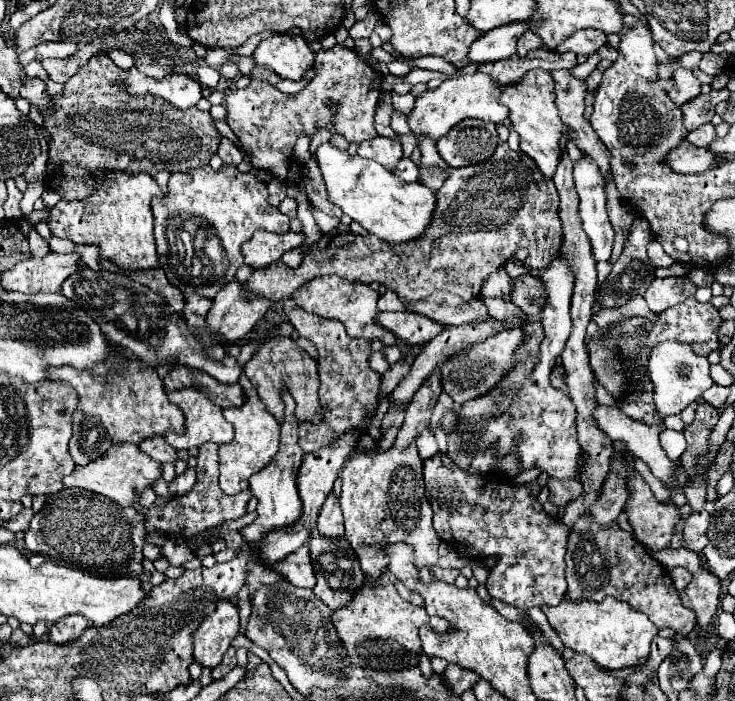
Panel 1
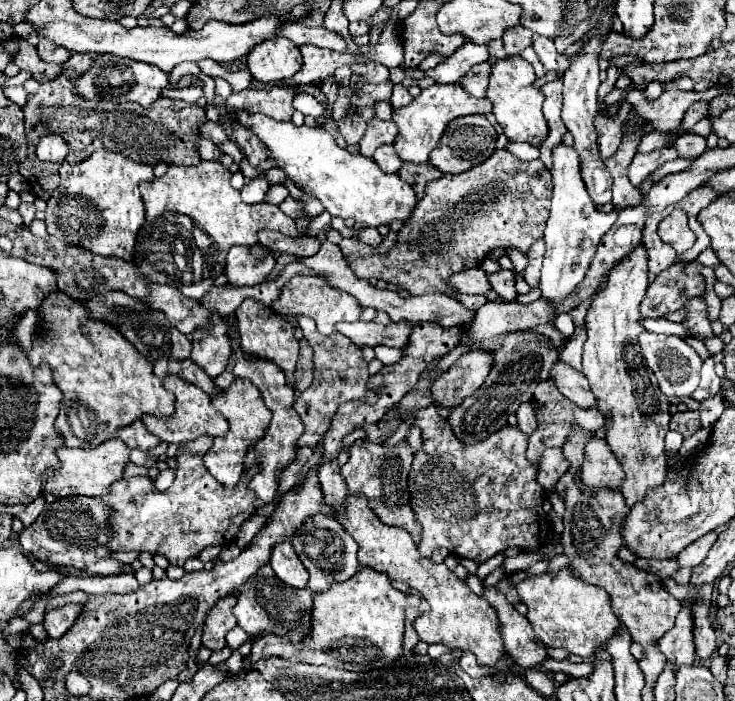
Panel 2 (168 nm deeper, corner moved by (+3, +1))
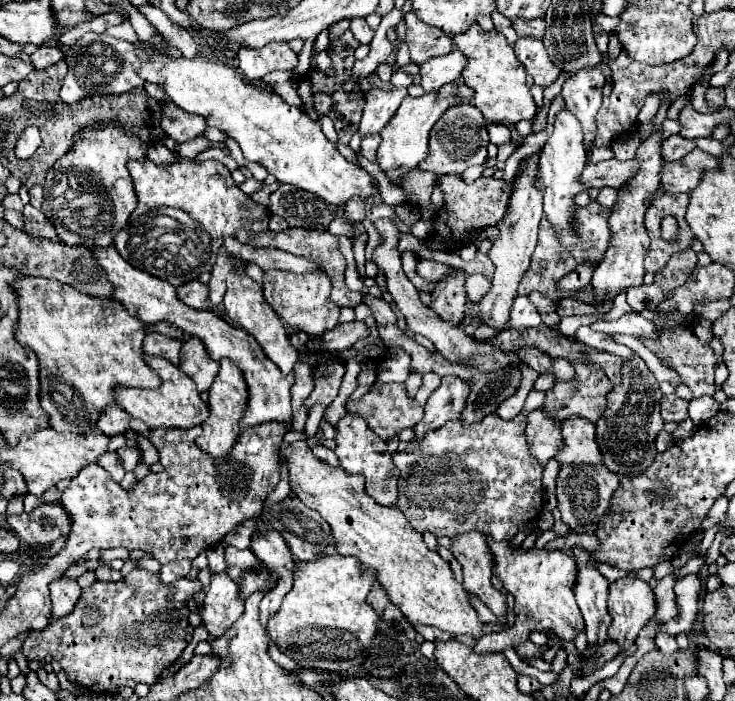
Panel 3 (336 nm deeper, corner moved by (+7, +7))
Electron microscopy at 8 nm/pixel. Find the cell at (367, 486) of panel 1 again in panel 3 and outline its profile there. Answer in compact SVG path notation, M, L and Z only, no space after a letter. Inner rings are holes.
M346 414L338 424L336 424L336 456L340 460L340 466L348 474L362 474L366 478L366 494L374 498L380 504L394 506L396 504L396 480L398 480L398 468L392 462L392 456L386 448L386 442L380 440L370 428L368 422L358 416L358 414Z

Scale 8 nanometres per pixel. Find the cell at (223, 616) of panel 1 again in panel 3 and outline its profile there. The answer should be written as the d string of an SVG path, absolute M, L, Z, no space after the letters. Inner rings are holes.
M214 574L212 584L204 598L204 610L200 612L212 638L218 638L228 626L242 616L244 600L240 598L238 584L226 574Z

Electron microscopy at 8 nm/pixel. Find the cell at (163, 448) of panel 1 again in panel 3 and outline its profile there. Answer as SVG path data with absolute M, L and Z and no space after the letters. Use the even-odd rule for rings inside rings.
M110 404L106 410L102 410L102 418L98 418L98 428L106 436L124 434L128 428L128 420L130 416L118 404Z

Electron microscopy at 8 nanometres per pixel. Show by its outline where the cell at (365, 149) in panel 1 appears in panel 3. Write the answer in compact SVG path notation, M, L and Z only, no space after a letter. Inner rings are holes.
M372 86L368 96L366 96L366 106L362 112L360 120L360 136L380 132L388 120L396 114L402 98L408 96L406 88L394 88L394 90L384 90L378 86Z

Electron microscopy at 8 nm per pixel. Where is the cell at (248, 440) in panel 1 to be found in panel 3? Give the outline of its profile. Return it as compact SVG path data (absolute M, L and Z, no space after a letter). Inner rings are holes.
M222 358L220 362L220 370L218 376L210 388L210 400L208 400L208 408L210 408L210 418L206 418L206 422L202 422L204 432L198 436L196 444L208 452L212 458L220 458L226 452L232 450L232 446L236 444L236 438L240 434L240 418L246 410L248 404L248 388L246 388L246 380L242 378L242 372L238 370L238 366L234 366L228 358Z

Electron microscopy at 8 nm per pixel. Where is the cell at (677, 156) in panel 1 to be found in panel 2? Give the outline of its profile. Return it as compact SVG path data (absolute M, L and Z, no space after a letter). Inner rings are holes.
M674 146L654 150L654 152L648 152L648 154L636 154L632 164L628 166L628 178L634 186L638 186L650 172L660 168L664 162L676 160L676 158L678 158L678 150L674 150Z

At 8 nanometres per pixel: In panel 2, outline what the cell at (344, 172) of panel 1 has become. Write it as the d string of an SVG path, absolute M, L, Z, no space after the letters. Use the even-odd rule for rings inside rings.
M240 112L238 120L252 128L270 148L270 158L278 160L278 166L286 172L286 176L304 192L318 198L332 216L340 216L344 220L352 218L360 226L380 228L390 226L396 220L406 220L418 202L412 186L398 174L382 172L372 158L348 154L324 128L310 128L306 124L298 128L290 120L274 122L264 114L250 116L246 112Z

